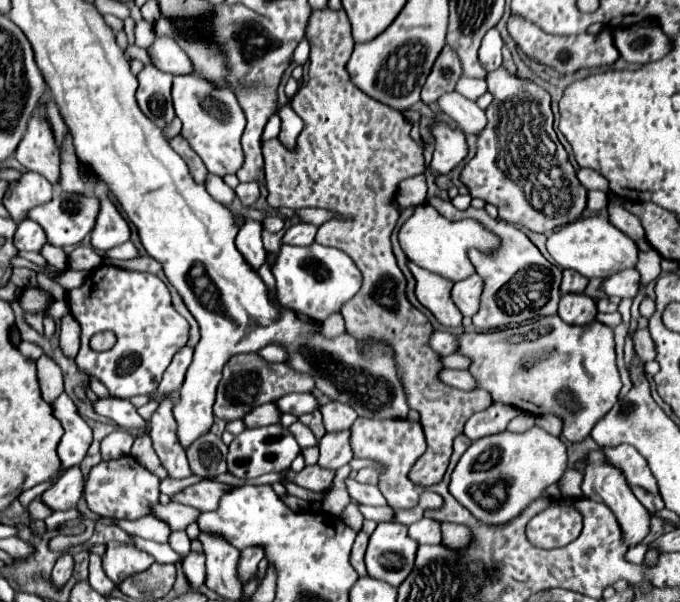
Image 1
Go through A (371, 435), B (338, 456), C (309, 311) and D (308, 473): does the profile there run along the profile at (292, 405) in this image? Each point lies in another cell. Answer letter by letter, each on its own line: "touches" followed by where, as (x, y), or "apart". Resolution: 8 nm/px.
A: apart
B: apart
C: apart
D: apart

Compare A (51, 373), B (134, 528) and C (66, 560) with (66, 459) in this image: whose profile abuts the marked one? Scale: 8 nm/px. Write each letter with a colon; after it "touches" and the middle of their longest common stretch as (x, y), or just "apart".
A: touches (57, 397)
B: apart
C: apart

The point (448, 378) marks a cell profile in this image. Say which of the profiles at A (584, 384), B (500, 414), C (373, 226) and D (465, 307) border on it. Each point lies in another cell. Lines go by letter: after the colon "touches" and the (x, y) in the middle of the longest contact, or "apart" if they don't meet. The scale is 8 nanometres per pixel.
A: touches (473, 378)
B: apart
C: touches (450, 385)
D: apart

